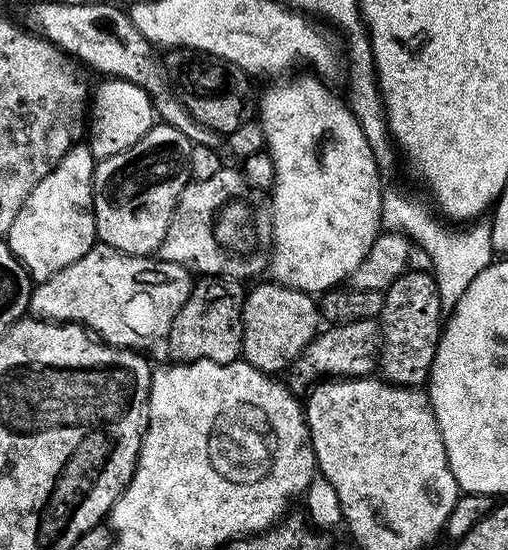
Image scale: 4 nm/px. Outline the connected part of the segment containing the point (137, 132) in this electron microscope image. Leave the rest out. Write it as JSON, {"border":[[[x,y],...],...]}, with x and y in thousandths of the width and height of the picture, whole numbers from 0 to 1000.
{"border":[[[205,144],[199,155],[187,156],[177,176],[177,211],[169,220],[169,262],[191,289],[232,282],[248,267],[264,267],[287,238],[303,225],[299,178],[280,158],[242,144]]]}

